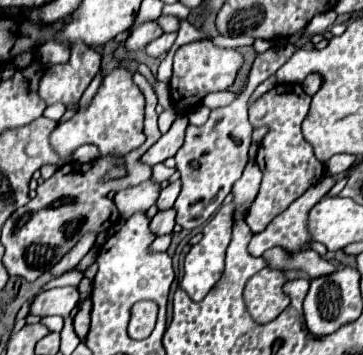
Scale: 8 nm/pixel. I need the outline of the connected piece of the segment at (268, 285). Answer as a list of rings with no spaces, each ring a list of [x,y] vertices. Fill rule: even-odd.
[[[270,268],[260,270],[248,280],[244,288],[244,300],[250,316],[258,324],[274,320],[288,306],[290,298],[282,292],[284,282],[286,276],[280,270],[270,270]]]

